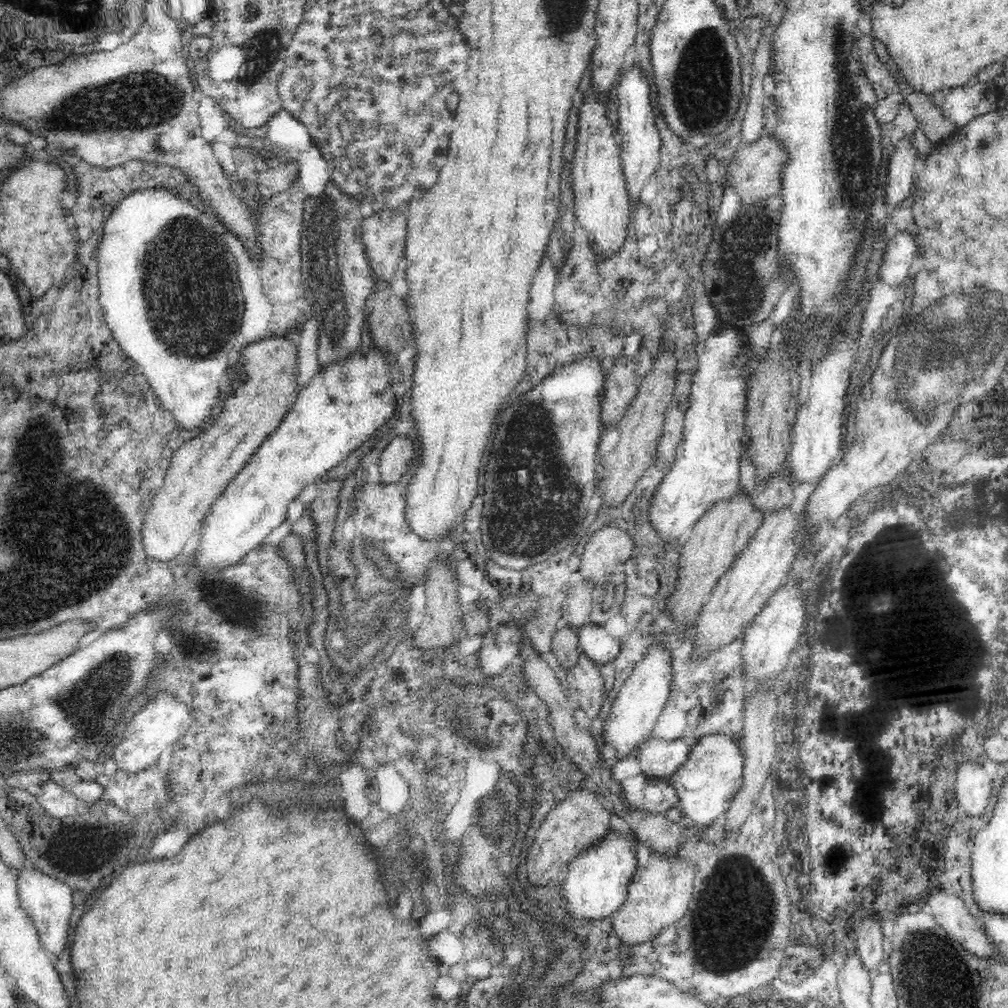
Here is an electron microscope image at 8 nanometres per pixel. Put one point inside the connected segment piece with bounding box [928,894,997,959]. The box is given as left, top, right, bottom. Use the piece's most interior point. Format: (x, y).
(951, 912)

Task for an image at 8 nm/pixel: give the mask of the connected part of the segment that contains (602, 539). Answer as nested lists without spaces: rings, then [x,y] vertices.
[[[606,524],[587,538],[583,550],[580,572],[583,580],[604,585],[612,574],[617,572],[616,565],[631,558],[636,539],[624,531],[624,527]]]

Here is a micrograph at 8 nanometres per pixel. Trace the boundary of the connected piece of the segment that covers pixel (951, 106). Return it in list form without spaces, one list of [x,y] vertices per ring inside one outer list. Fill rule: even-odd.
[[[977,80],[966,86],[947,90],[941,104],[942,113],[957,127],[963,127],[977,116],[990,112],[989,108],[998,109],[984,95],[988,87],[987,83]]]

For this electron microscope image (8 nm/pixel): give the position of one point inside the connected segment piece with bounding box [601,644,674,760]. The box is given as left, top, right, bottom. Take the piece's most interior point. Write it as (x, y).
(634, 713)

